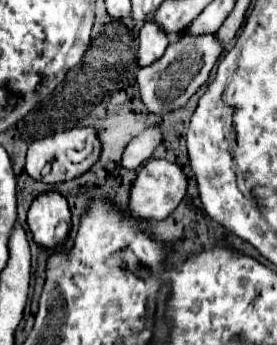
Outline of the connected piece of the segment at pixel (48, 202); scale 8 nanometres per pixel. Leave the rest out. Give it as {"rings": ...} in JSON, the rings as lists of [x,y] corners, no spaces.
{"rings":[[[57,191],[41,193],[29,209],[27,215],[29,229],[33,231],[33,239],[43,247],[59,245],[71,227],[71,211],[67,199]]]}

